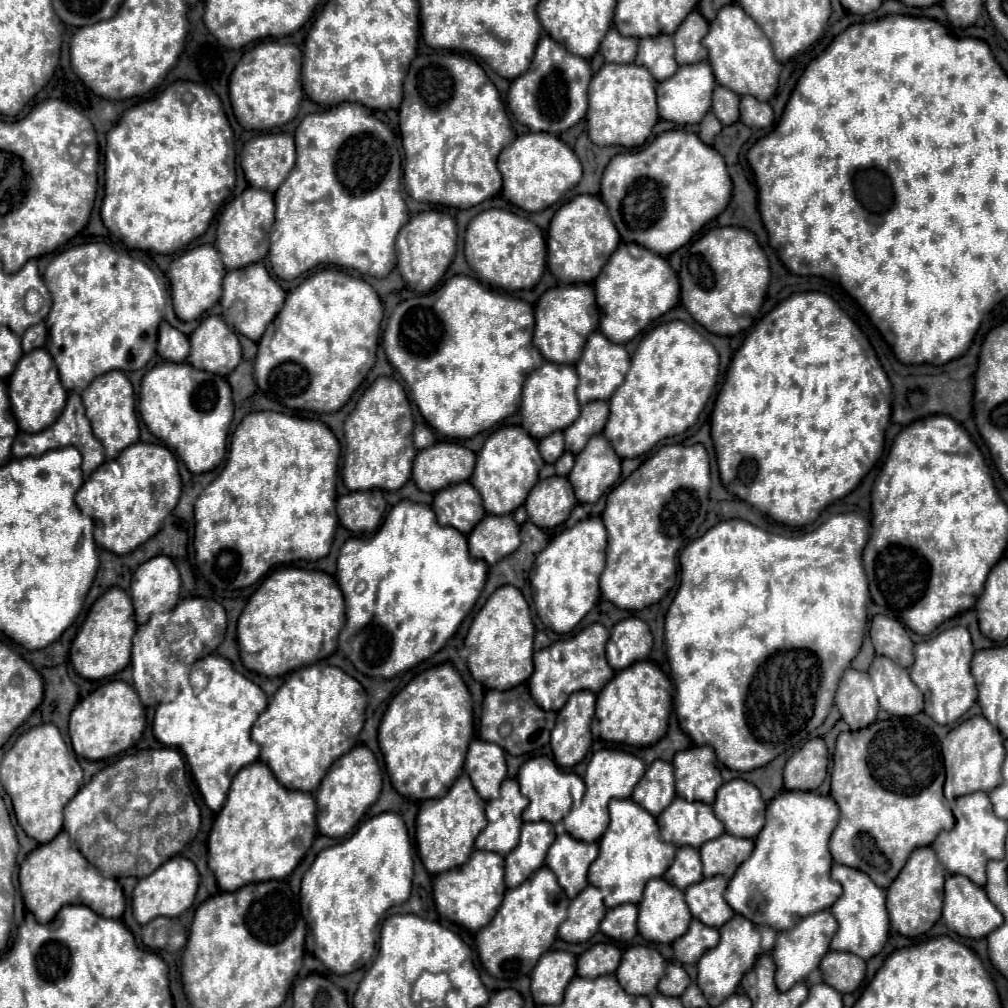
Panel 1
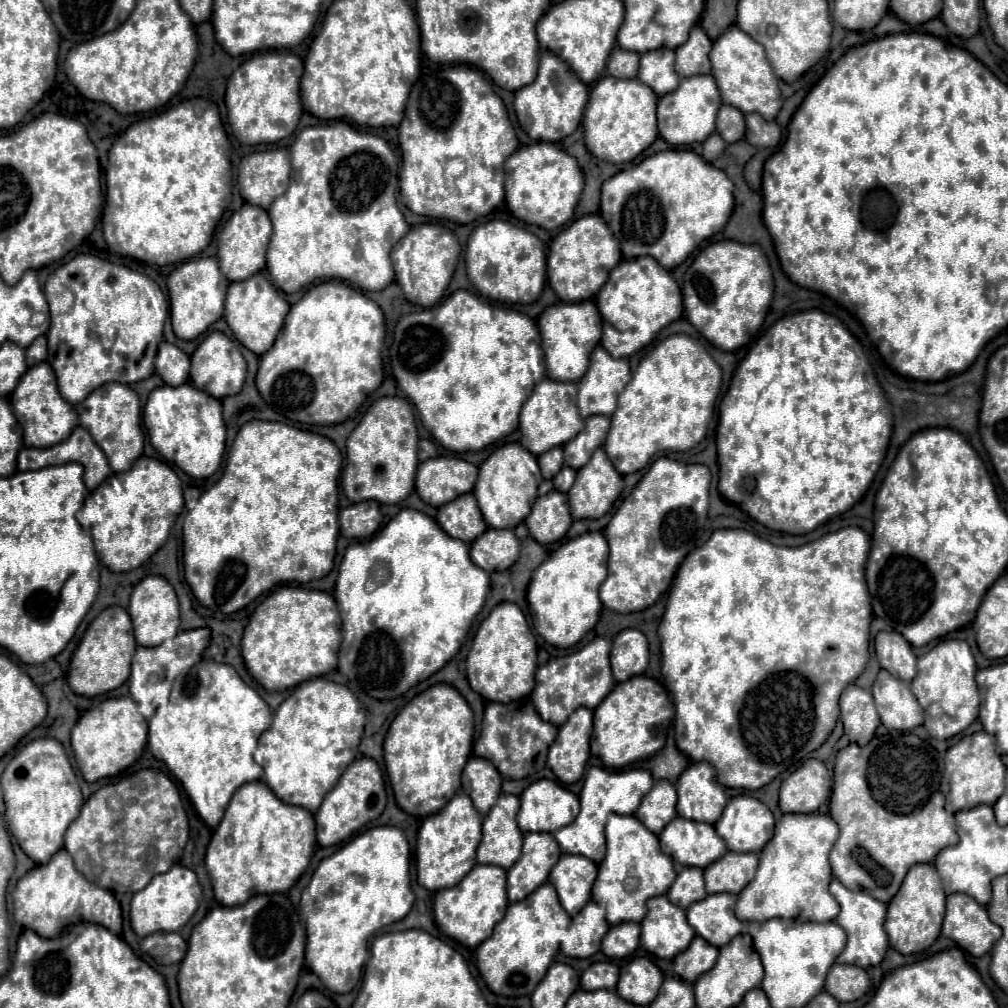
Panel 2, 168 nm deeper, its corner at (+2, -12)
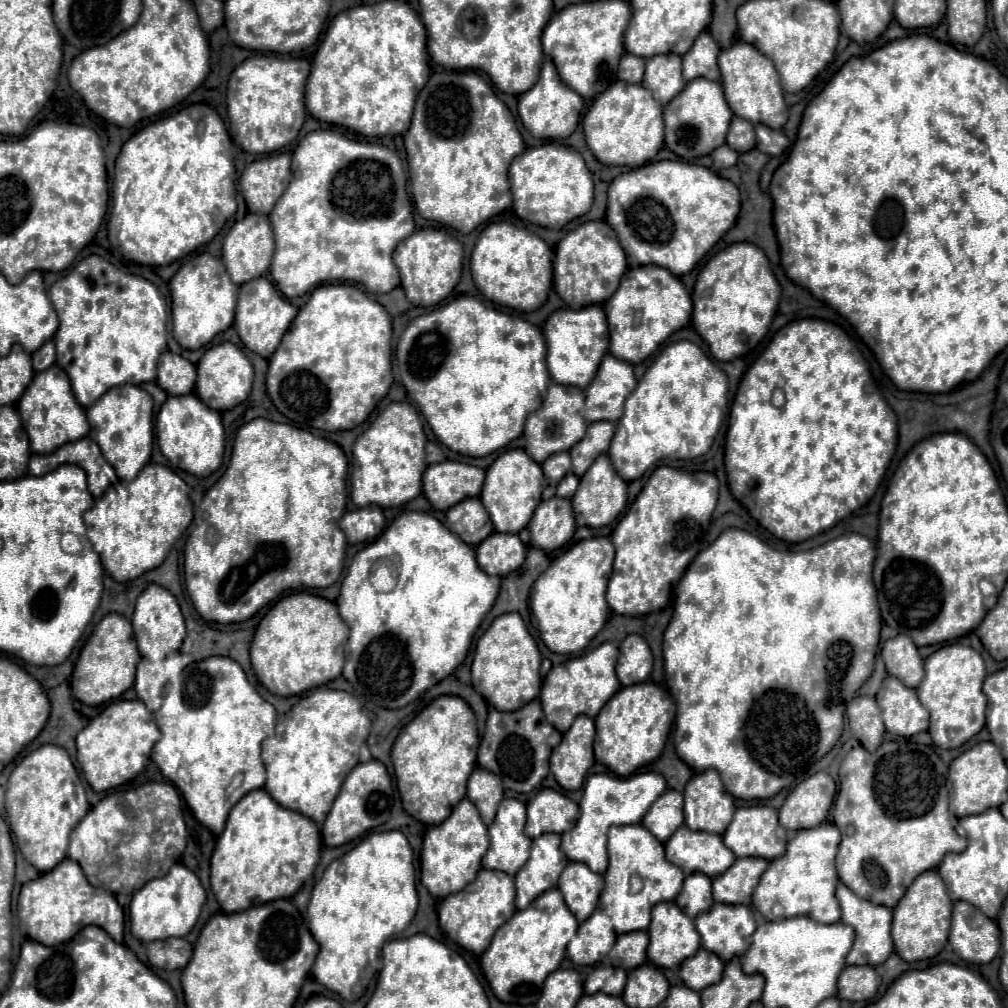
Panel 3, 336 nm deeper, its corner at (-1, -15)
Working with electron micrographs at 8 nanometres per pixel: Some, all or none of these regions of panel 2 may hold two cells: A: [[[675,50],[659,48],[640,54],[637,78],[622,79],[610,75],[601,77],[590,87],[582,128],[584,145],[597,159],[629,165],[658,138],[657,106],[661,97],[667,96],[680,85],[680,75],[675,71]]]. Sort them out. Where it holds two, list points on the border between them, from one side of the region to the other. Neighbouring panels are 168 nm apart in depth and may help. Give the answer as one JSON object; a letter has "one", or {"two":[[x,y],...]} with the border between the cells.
{"A":{"two":[[635,78],[643,82],[659,98]]}}

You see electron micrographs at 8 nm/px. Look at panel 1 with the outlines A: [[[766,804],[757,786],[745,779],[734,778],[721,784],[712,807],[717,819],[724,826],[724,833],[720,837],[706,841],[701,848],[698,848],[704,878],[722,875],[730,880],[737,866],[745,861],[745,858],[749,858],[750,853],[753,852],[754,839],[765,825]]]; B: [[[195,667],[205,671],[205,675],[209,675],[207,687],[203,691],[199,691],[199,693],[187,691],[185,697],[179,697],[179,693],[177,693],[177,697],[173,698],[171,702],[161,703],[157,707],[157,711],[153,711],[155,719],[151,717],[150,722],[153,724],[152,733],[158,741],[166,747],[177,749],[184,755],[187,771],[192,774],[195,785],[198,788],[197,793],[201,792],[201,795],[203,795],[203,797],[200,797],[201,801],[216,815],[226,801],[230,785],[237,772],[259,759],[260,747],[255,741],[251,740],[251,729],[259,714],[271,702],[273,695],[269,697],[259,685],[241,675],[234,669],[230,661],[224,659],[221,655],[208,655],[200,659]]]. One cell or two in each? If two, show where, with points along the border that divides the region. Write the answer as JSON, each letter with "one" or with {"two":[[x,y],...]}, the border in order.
{"A":{"two":[[724,832],[739,836],[753,839]]},"B":"one"}

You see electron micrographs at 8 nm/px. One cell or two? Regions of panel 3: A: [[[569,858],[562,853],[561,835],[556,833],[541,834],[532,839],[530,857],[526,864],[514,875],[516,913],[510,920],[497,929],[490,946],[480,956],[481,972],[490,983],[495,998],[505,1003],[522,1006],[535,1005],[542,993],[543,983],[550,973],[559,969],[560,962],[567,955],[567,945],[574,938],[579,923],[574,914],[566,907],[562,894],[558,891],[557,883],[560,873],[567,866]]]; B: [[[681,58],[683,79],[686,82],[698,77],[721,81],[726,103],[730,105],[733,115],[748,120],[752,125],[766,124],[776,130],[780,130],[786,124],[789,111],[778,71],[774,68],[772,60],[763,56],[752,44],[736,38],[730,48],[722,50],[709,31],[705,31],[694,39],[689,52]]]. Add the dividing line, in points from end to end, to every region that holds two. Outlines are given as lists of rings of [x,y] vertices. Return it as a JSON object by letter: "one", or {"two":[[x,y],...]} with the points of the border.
{"A":{"two":[[556,887],[546,889],[525,907],[516,909]]},"B":{"two":[[722,50],[717,56],[721,80]]}}

